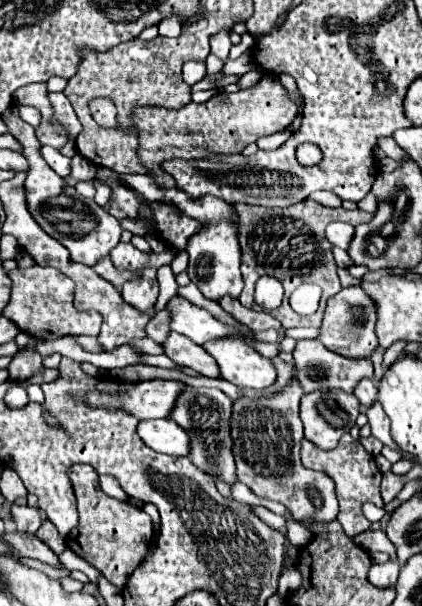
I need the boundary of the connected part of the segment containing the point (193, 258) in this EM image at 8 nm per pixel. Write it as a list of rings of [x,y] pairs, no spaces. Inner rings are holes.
[[[121,175],[119,179],[121,179],[121,183],[139,191],[147,201],[161,201],[167,205],[175,205],[185,215],[207,223],[203,227],[203,231],[197,233],[187,243],[187,247],[189,247],[189,269],[187,269],[189,279],[191,279],[191,283],[195,283],[199,287],[203,297],[207,297],[211,301],[219,303],[219,299],[223,295],[231,295],[237,299],[241,289],[243,289],[243,279],[241,279],[241,271],[239,271],[241,249],[237,243],[237,233],[235,233],[235,221],[237,219],[235,219],[233,207],[229,203],[225,203],[223,199],[213,197],[213,195],[203,195],[197,199],[197,197],[189,197],[177,189],[163,189],[149,175]]]

